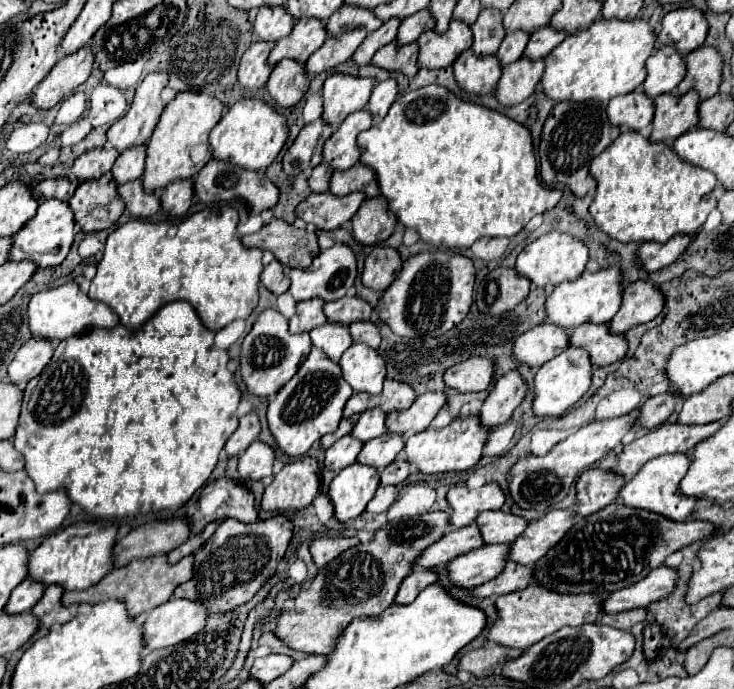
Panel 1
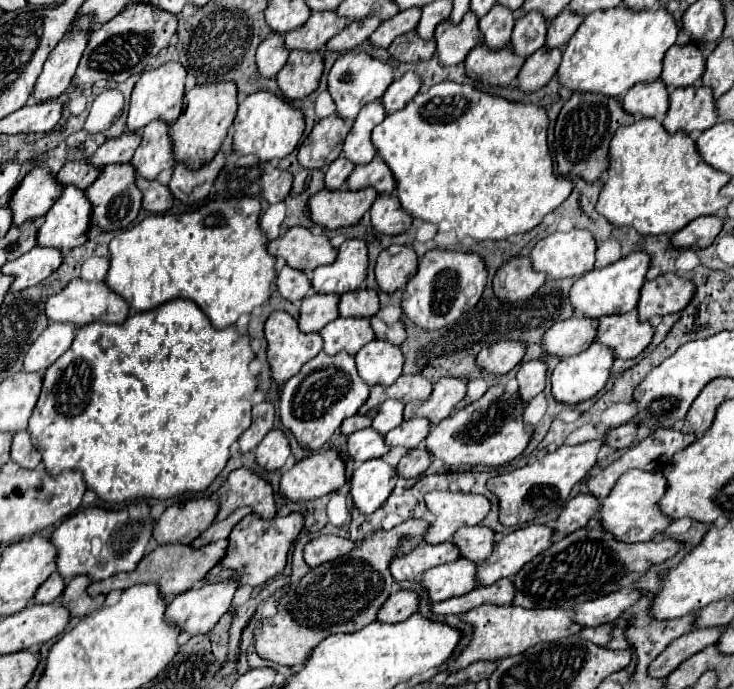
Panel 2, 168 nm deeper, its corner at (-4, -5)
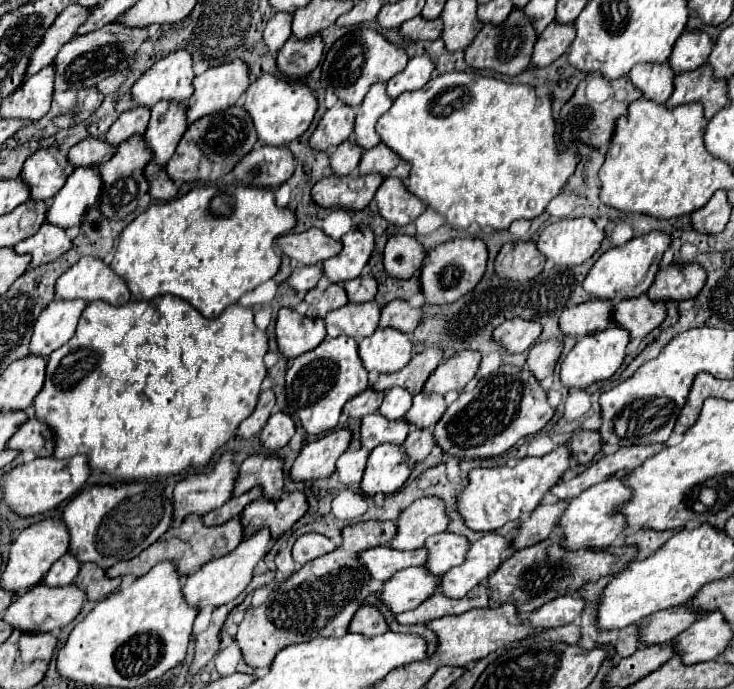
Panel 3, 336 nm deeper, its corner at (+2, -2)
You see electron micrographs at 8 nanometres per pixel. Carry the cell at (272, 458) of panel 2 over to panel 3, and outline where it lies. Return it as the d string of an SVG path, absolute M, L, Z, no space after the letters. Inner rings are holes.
M275 412L267 420L259 438L261 438L261 444L263 444L265 450L275 452L275 450L281 450L291 440L293 434L295 434L293 416L287 414L287 412Z

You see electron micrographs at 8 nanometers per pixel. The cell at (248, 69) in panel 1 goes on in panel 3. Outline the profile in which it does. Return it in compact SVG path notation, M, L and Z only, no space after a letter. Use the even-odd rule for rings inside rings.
M277 12L267 22L265 32L263 32L263 40L269 46L269 52L277 54L281 50L285 40L291 36L291 22L293 22L293 14L285 14L285 12Z

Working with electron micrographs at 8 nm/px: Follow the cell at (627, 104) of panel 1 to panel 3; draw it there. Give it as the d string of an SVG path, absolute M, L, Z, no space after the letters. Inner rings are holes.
M649 62L649 66L633 66L629 76L631 82L643 92L643 98L663 104L673 92L675 72L671 70L669 62Z

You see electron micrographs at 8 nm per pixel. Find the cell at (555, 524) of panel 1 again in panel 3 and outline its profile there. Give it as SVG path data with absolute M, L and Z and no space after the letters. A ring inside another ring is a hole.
M489 532L481 540L473 542L467 550L465 562L453 566L439 578L439 588L449 598L463 598L471 588L489 578L489 574L505 560L509 554L509 542Z

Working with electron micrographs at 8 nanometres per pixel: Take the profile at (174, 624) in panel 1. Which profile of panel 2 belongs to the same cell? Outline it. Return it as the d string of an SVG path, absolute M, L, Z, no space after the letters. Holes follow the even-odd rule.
M225 581L217 585L193 587L177 595L165 611L165 621L191 637L209 633L223 613L227 613L237 583Z

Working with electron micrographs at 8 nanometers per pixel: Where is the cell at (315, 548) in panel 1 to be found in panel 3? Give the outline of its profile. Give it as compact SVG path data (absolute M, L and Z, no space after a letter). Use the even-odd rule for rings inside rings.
M303 534L293 544L293 560L303 566L303 564L315 560L317 556L329 554L333 548L335 548L335 544L321 534Z

